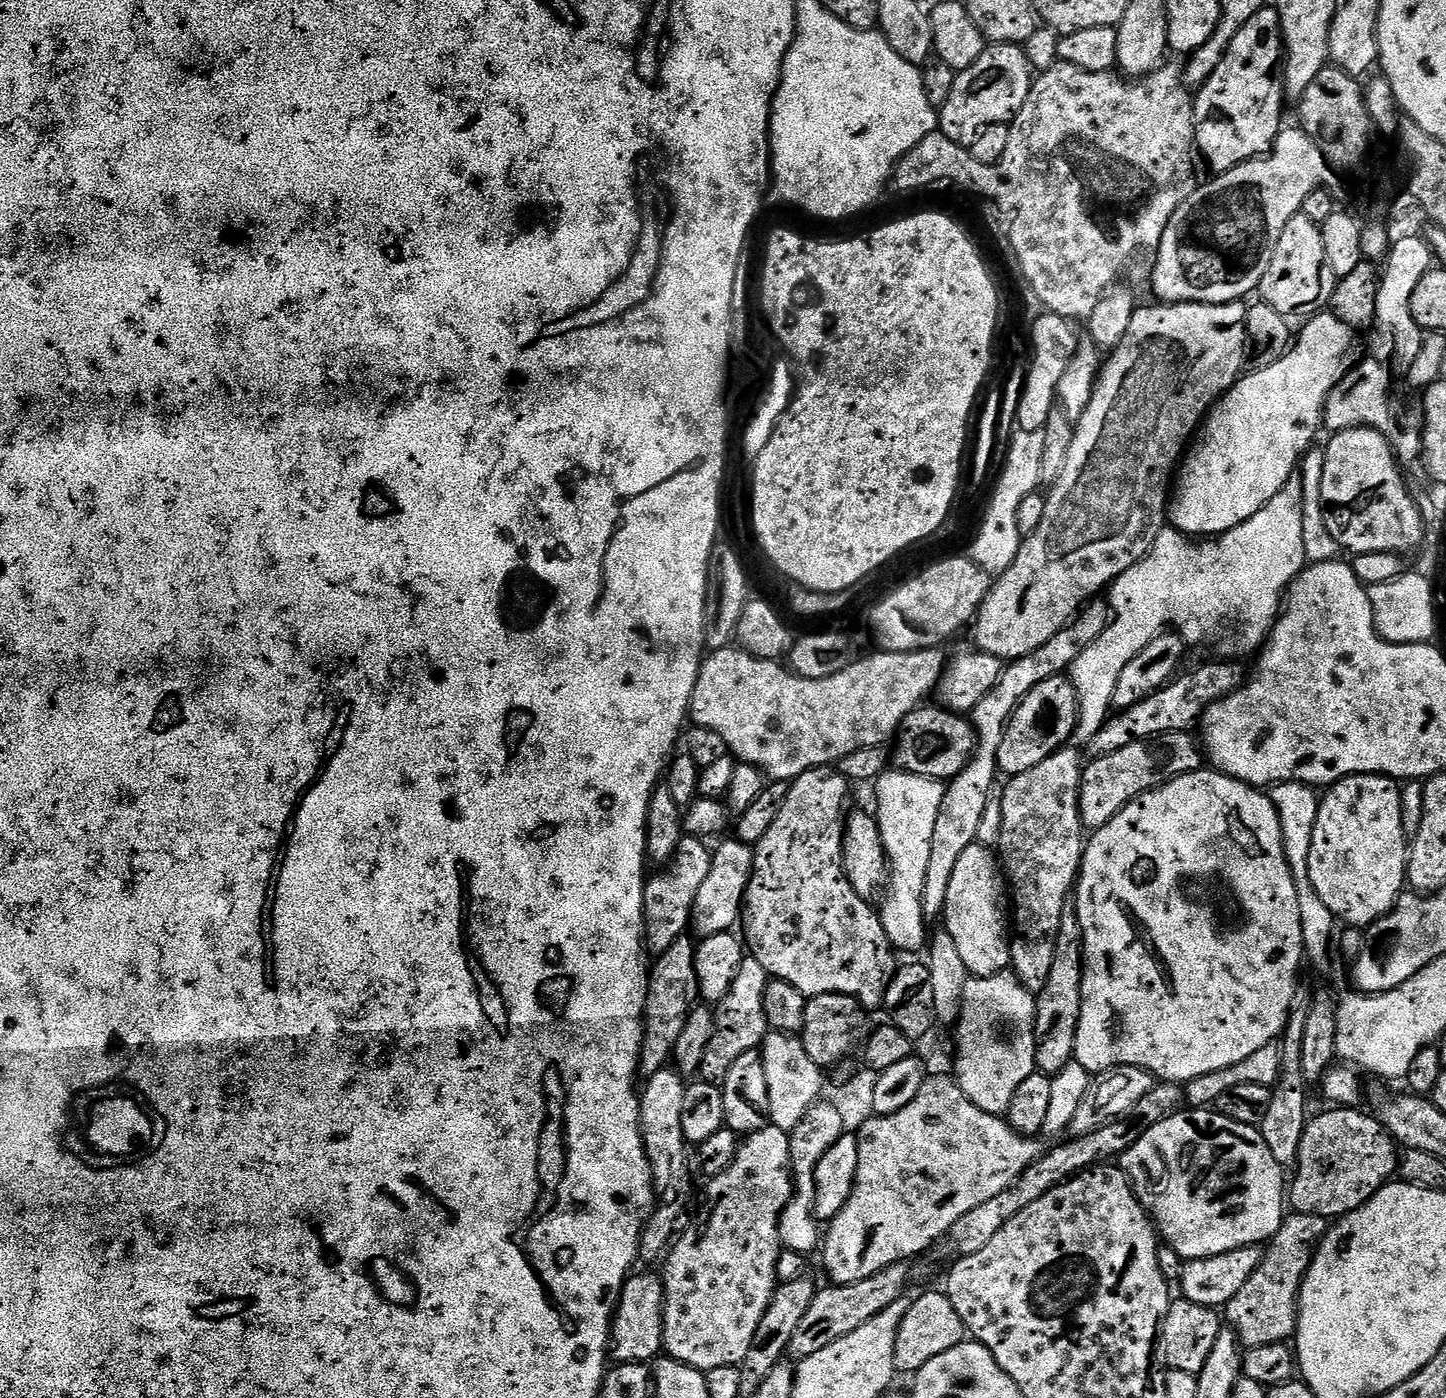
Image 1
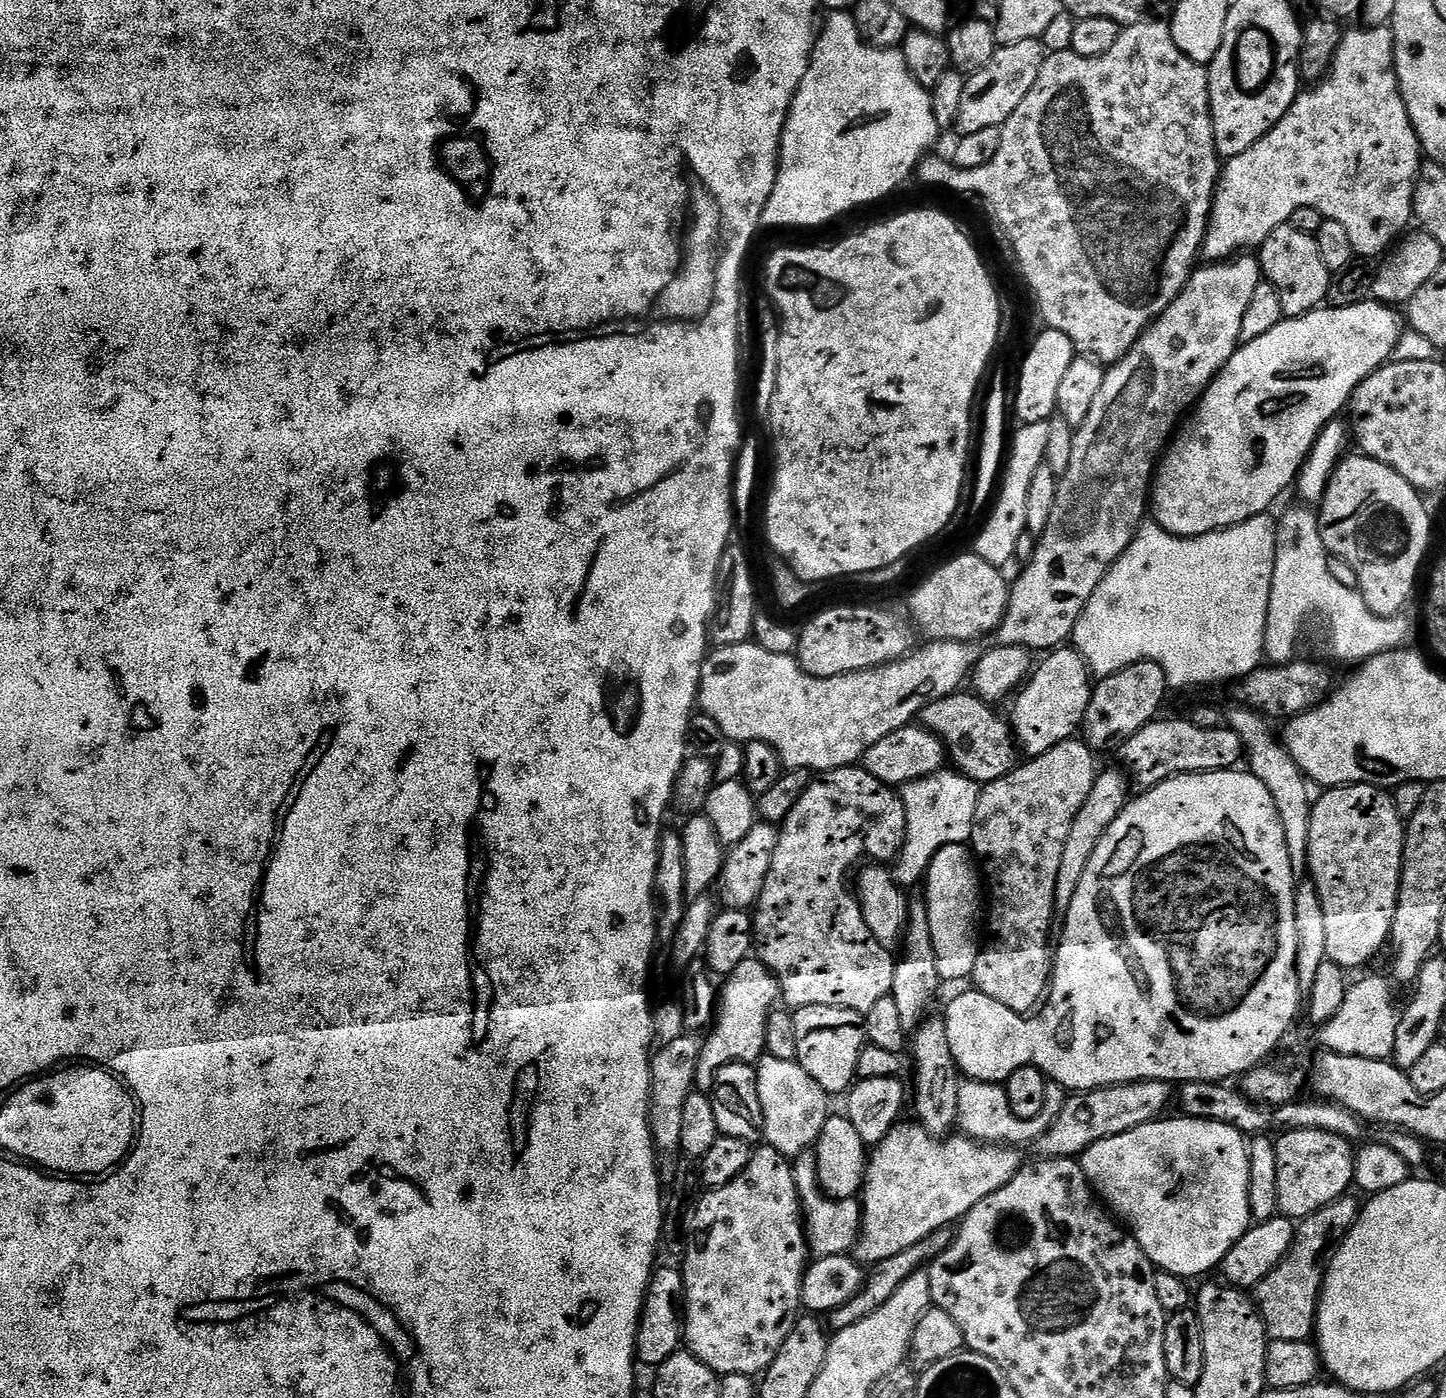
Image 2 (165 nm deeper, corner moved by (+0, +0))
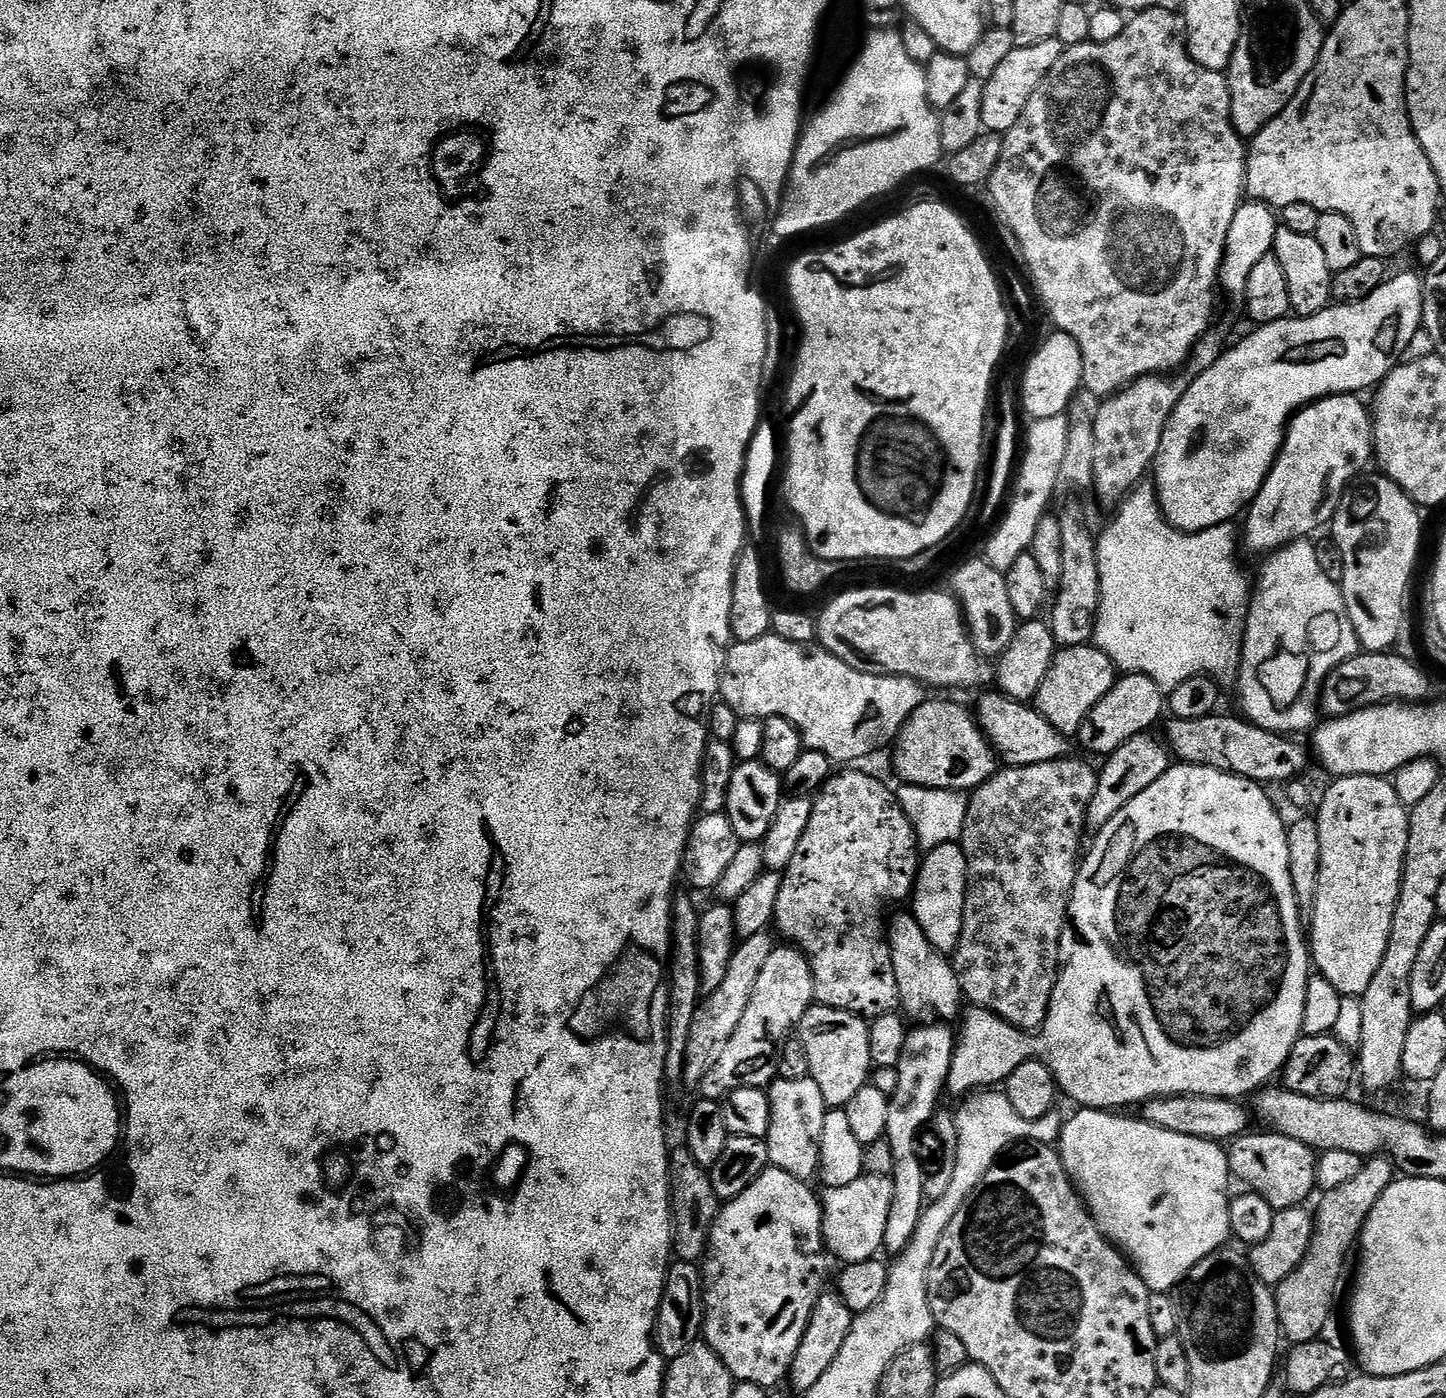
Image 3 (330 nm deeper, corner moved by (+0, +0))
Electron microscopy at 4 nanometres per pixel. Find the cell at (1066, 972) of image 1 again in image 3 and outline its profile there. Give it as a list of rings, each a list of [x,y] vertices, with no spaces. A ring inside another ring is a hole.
[[[1143,732],[1130,738],[1126,746],[1118,746],[1118,750],[1111,752],[1101,764],[1104,765],[1098,768],[1094,798],[1090,798],[1084,823],[1085,829],[1092,834],[1101,832],[1106,822],[1110,822],[1110,818],[1114,818],[1114,814],[1118,814],[1118,810],[1126,806],[1126,802],[1138,798],[1138,794],[1142,794],[1146,786],[1154,786],[1154,782],[1158,782],[1158,778],[1166,774],[1170,767],[1170,749],[1161,737],[1159,740],[1156,734]]]

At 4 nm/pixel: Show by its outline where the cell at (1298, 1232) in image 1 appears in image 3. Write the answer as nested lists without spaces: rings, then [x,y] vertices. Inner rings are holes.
[[[1383,1154],[1373,1156],[1363,1161],[1358,1175],[1350,1178],[1350,1182],[1345,1182],[1342,1186],[1334,1186],[1334,1190],[1323,1193],[1319,1197],[1320,1205],[1314,1208],[1312,1237],[1310,1246],[1306,1250],[1306,1258],[1302,1258],[1298,1270],[1294,1270],[1290,1278],[1282,1278],[1282,1282],[1274,1288],[1280,1330],[1283,1339],[1289,1345],[1305,1344],[1311,1340],[1319,1340],[1325,1335],[1324,1327],[1332,1316],[1332,1302],[1336,1298],[1336,1286],[1340,1282],[1340,1275],[1344,1272],[1344,1263],[1348,1260],[1348,1251],[1351,1248],[1353,1251],[1354,1245],[1359,1241],[1360,1231],[1364,1228],[1366,1218],[1370,1218],[1370,1210],[1374,1210],[1374,1202],[1378,1202],[1378,1198],[1386,1194],[1386,1186],[1390,1186],[1397,1176],[1398,1169],[1387,1156]]]

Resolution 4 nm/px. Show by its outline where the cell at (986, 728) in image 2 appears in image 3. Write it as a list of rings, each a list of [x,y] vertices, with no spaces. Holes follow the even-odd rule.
[[[993,690],[977,702],[974,715],[976,723],[991,744],[993,753],[1007,767],[1038,766],[1042,762],[1062,760],[1069,755],[1069,737],[1054,730],[1054,726],[1050,726],[1050,722],[1046,722],[1046,718],[1042,718],[1042,714],[1031,703],[1012,700],[1003,692]]]

